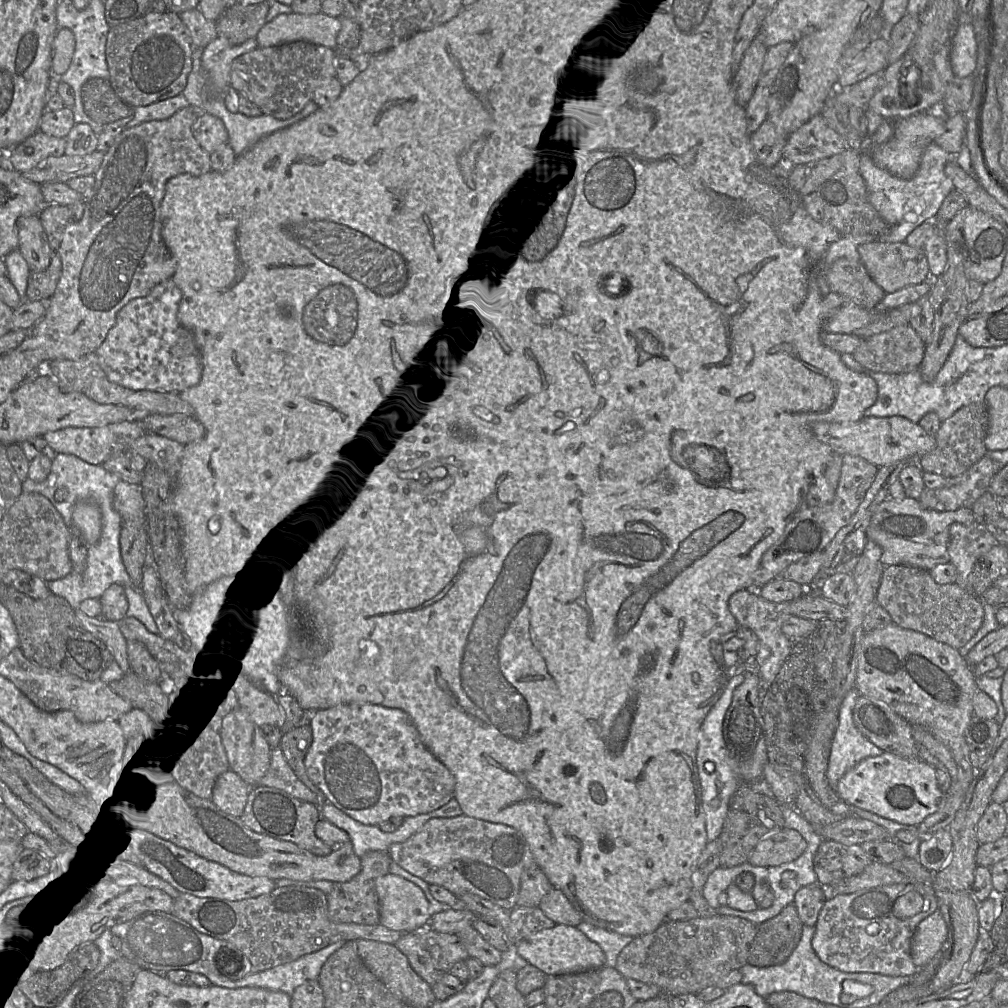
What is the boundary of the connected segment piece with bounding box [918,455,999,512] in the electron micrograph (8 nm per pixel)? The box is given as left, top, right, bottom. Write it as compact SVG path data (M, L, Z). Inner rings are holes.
M985 455L961 475L946 478L940 487L924 488L918 501L924 509L939 512L971 508L973 503L988 491L991 479L998 470L998 465Z

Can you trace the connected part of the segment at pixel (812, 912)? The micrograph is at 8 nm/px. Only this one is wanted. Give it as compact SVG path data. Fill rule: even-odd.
M818 883L804 886L797 891L793 904L804 925L815 926L829 896L829 890Z

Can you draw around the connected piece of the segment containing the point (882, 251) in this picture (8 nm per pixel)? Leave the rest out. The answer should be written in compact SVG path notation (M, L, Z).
M869 242L857 247L860 261L868 275L884 292L893 293L906 286L929 280L929 267L923 249L914 248L905 242Z

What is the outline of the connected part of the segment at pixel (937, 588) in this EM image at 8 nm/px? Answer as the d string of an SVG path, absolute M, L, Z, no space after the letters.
M910 565L884 567L876 603L887 611L898 626L923 633L959 650L980 629L984 620L984 603L982 598L956 583L936 583L929 571Z

